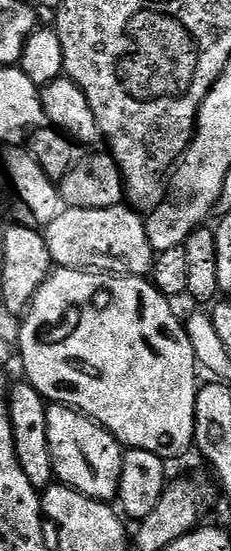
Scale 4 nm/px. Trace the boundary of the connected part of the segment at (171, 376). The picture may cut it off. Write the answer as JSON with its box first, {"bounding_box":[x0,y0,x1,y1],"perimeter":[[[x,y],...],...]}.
{"bounding_box":[16,269,200,460],"perimeter":[[[55,269],[50,277],[44,280],[44,284],[26,307],[26,313],[20,318],[22,327],[18,330],[16,354],[17,357],[18,354],[22,357],[22,370],[26,373],[23,374],[25,381],[29,382],[32,388],[36,388],[36,392],[40,392],[40,396],[45,398],[47,403],[70,406],[94,422],[99,422],[108,433],[113,434],[122,443],[123,447],[159,454],[164,460],[178,458],[181,454],[188,453],[194,446],[194,413],[200,389],[200,381],[198,382],[200,367],[194,355],[192,340],[188,340],[183,319],[181,317],[178,319],[170,306],[173,306],[171,299],[161,294],[155,288],[153,281],[146,278],[132,278],[129,274],[104,274],[93,270]]]}

